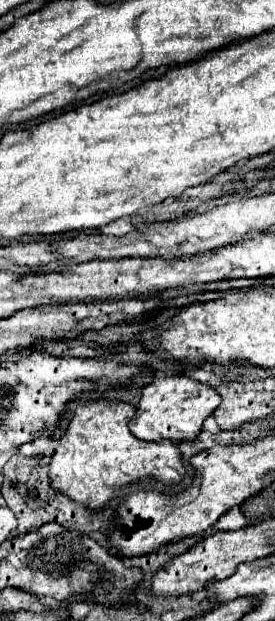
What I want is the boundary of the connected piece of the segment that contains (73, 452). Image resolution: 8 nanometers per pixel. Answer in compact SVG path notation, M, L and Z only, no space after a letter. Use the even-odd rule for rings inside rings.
M95 399L77 401L73 419L59 439L49 463L51 487L65 493L73 501L87 505L89 509L101 509L109 497L125 483L141 477L153 477L165 483L181 481L185 467L181 453L173 441L139 441L127 429L127 423L135 415L135 407L123 401Z

